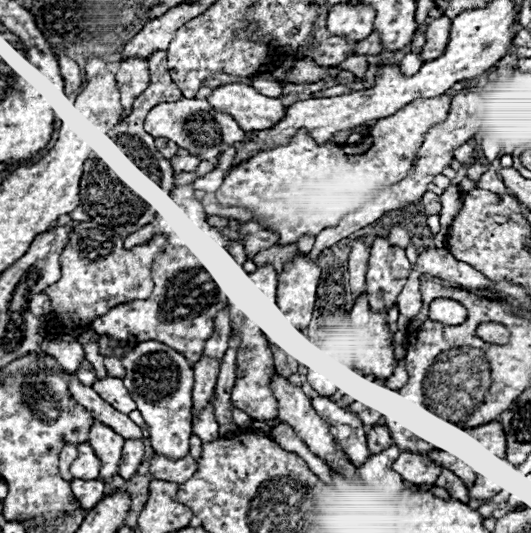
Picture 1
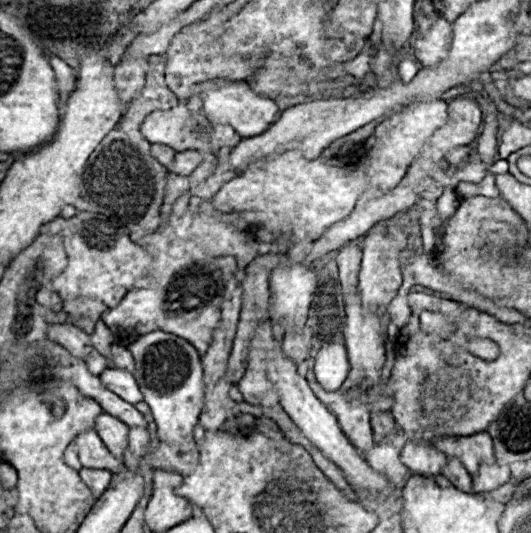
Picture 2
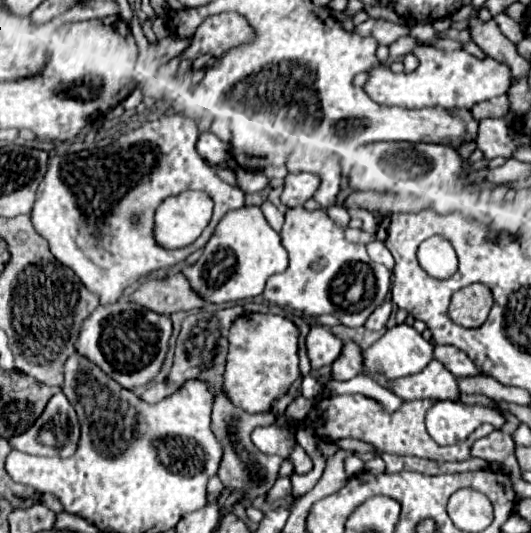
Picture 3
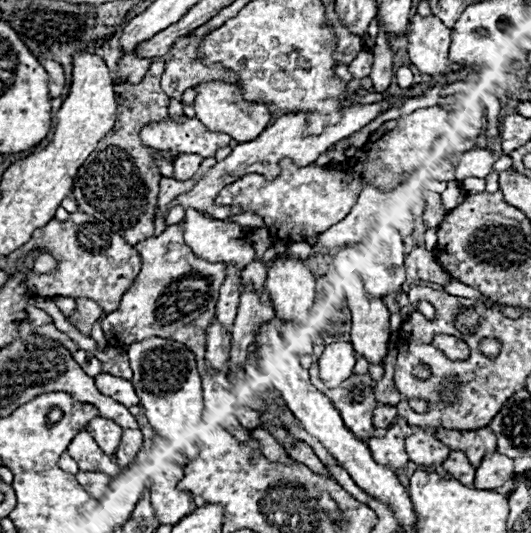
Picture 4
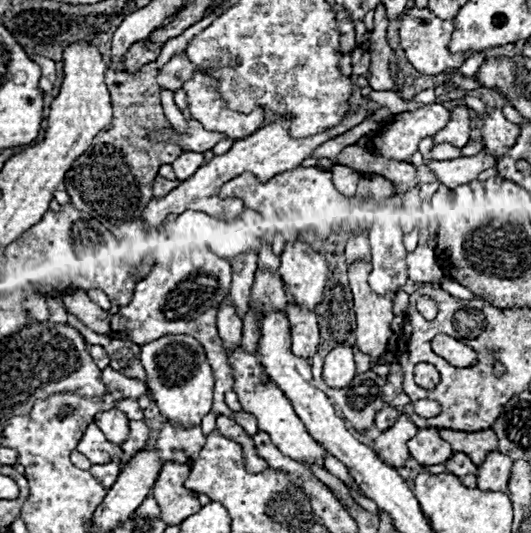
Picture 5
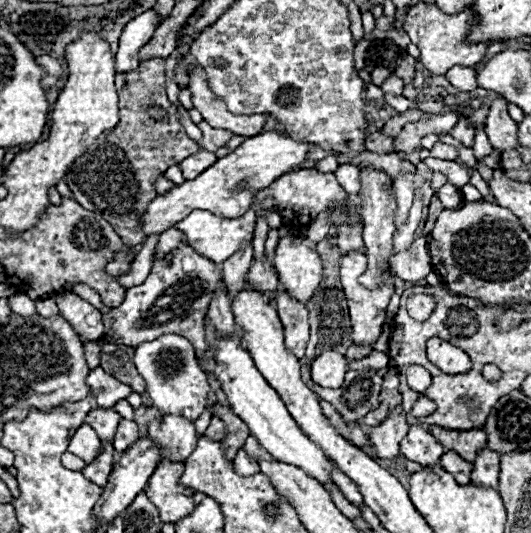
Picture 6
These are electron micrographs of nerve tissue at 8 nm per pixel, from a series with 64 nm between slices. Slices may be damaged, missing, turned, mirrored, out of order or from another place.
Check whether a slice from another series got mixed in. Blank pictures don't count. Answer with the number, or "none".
3

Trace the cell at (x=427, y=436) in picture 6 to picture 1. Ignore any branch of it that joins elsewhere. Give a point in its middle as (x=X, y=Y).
(x=419, y=470)

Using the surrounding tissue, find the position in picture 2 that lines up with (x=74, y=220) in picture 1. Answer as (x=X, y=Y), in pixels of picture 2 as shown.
(x=81, y=211)

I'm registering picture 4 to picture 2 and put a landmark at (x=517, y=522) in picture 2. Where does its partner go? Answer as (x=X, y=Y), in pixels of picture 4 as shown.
(x=521, y=518)

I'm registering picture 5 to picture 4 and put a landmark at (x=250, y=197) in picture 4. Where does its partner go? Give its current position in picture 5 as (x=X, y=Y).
(x=247, y=195)

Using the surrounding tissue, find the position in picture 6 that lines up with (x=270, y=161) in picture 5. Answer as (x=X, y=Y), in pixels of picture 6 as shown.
(x=278, y=160)

